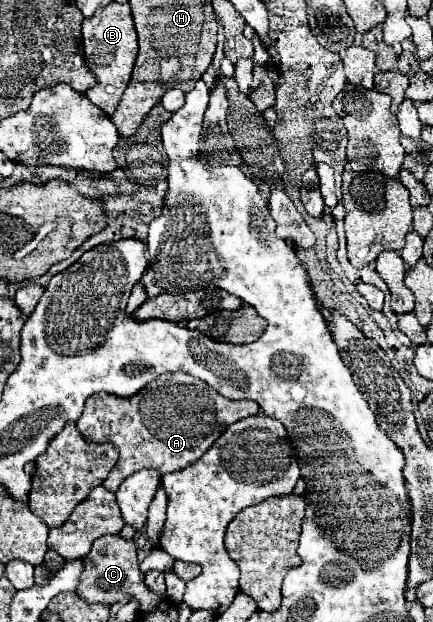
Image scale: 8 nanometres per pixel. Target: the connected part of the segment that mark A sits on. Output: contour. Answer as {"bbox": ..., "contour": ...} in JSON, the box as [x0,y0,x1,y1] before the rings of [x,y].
{"bbox":[77,373,259,493],"contour":[[[165,373],[127,399],[109,393],[91,395],[85,401],[83,415],[77,419],[77,429],[91,443],[111,441],[117,445],[119,463],[103,481],[103,487],[115,493],[125,477],[141,469],[155,469],[161,475],[185,469],[197,461],[229,425],[257,413],[259,405],[255,401],[231,401],[189,373]]]}

